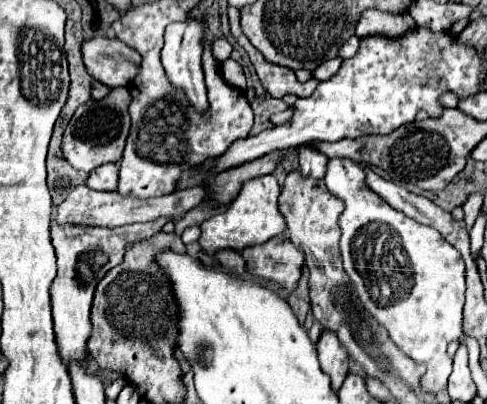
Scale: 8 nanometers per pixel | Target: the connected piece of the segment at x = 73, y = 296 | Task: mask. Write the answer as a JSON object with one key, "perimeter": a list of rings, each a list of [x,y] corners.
{"perimeter":[[[157,219],[151,223],[133,223],[125,227],[83,227],[83,225],[57,225],[51,223],[51,241],[57,253],[57,277],[51,285],[53,323],[57,335],[57,347],[63,363],[69,367],[71,361],[83,361],[87,353],[87,339],[91,335],[91,303],[97,283],[109,269],[123,261],[125,249],[131,243],[153,237],[163,229],[169,219]]]}

